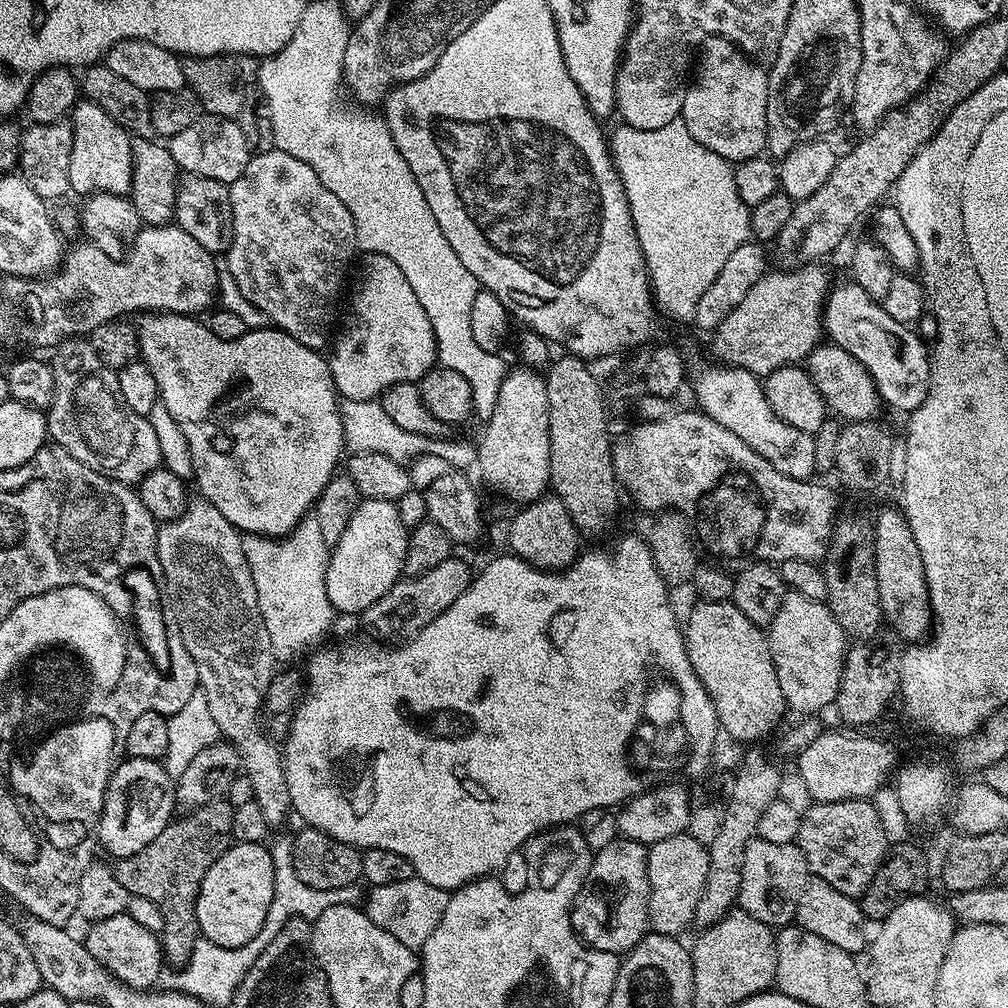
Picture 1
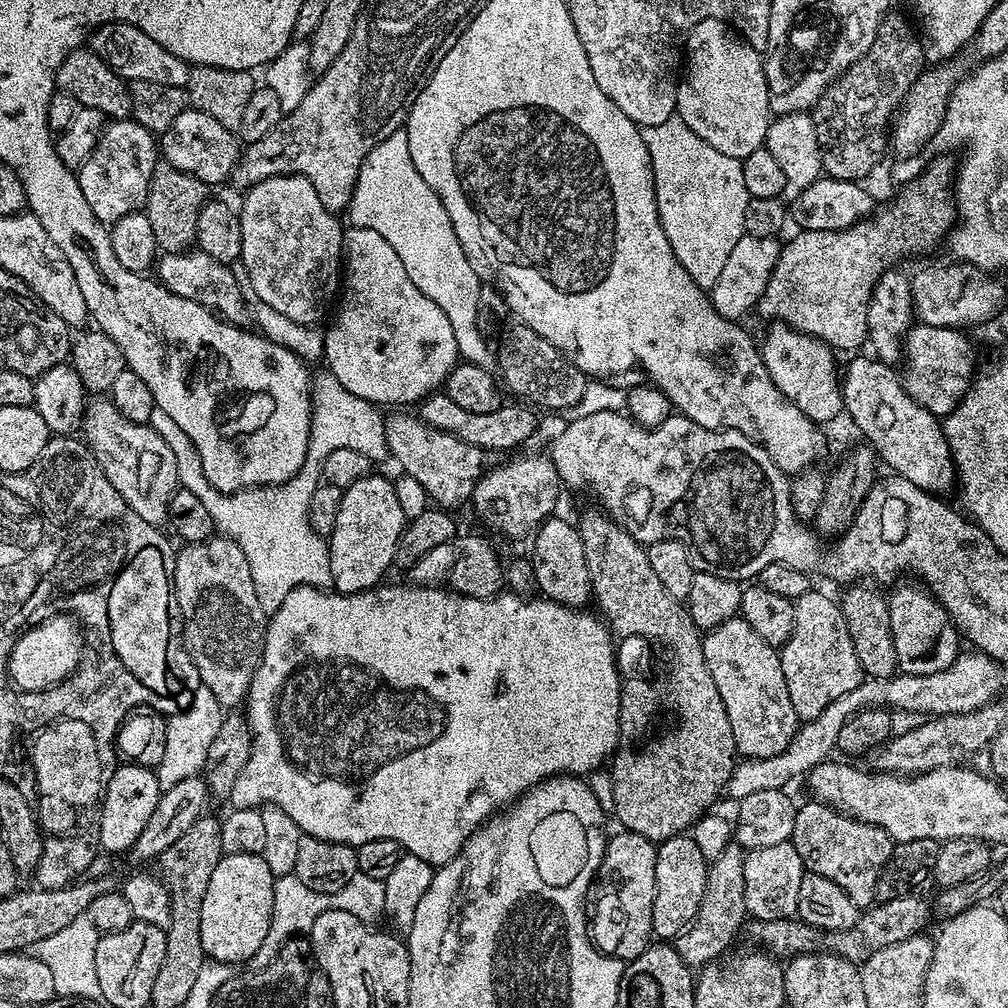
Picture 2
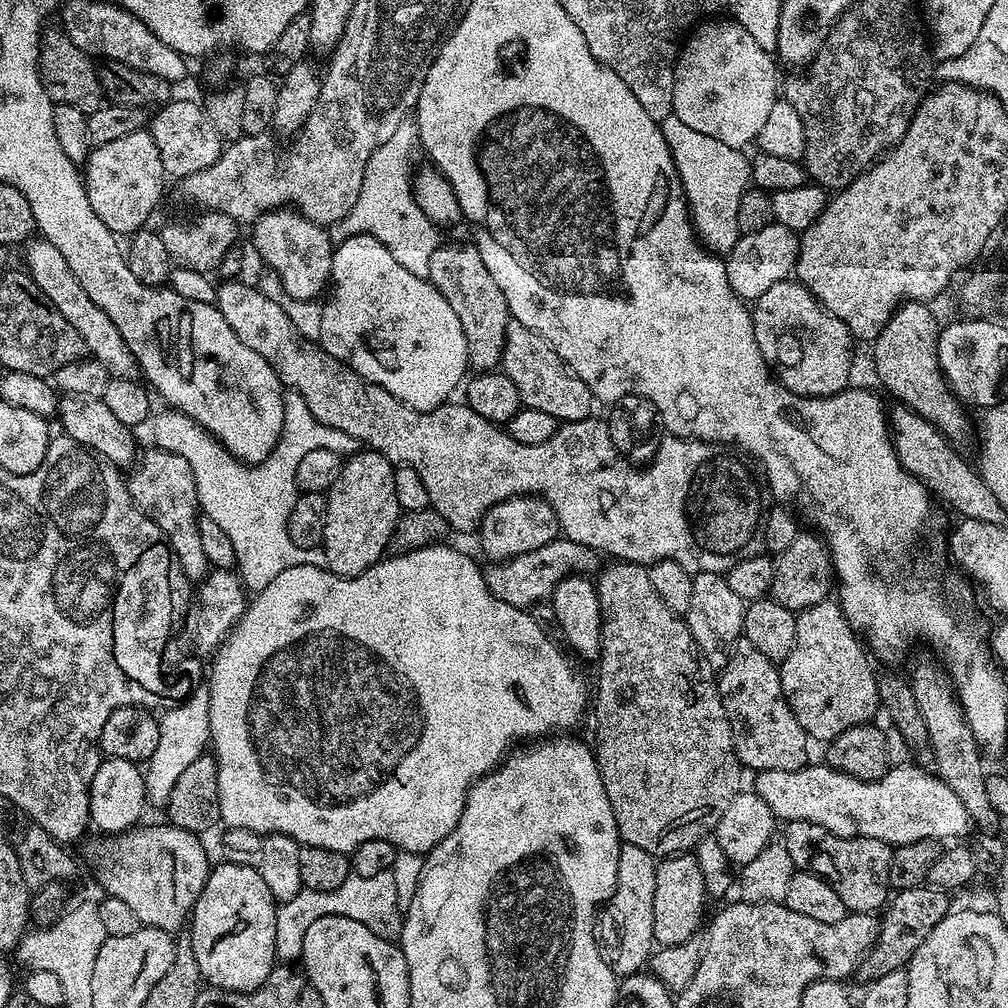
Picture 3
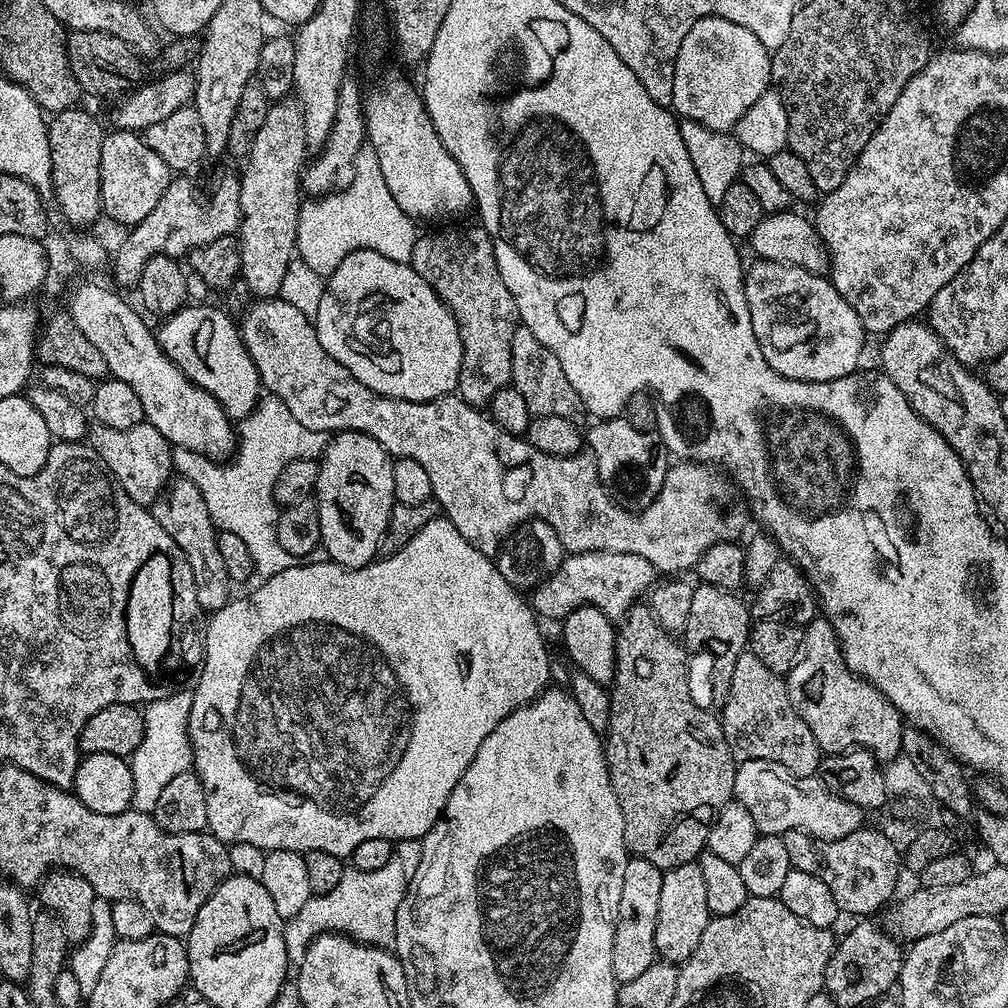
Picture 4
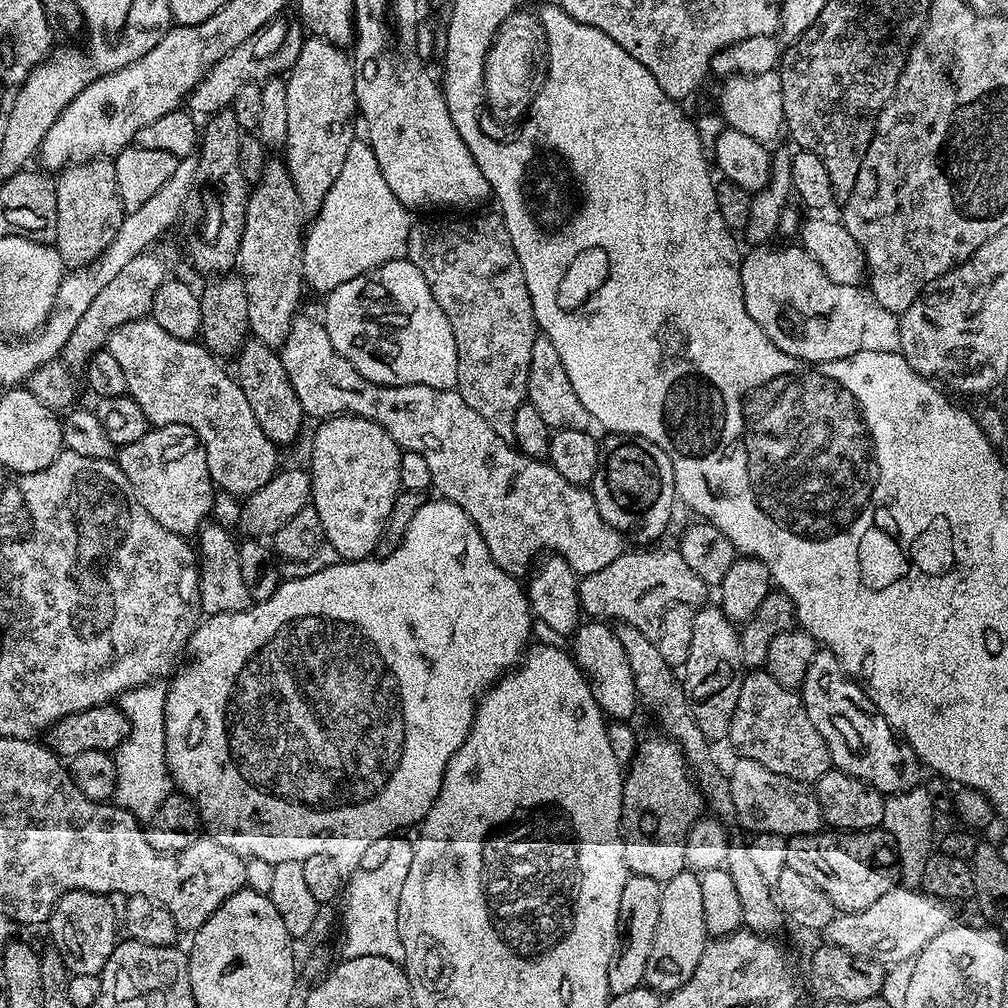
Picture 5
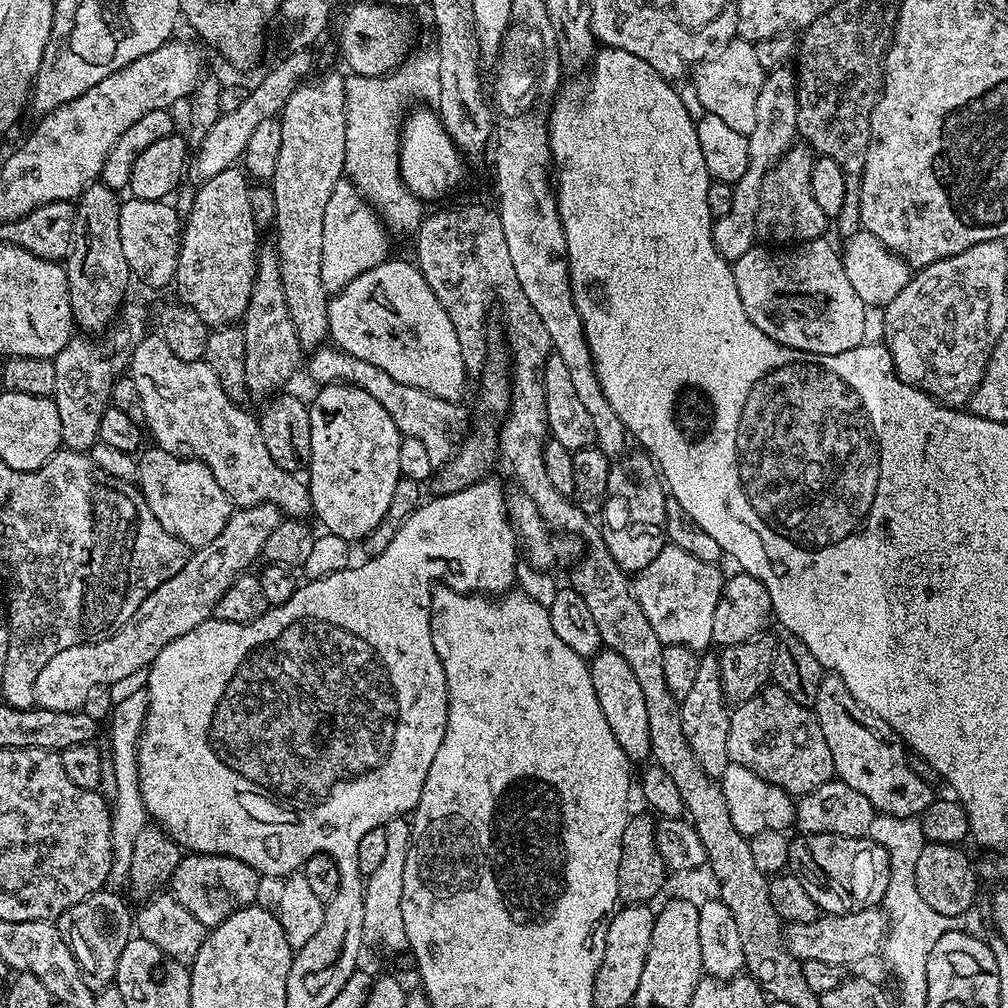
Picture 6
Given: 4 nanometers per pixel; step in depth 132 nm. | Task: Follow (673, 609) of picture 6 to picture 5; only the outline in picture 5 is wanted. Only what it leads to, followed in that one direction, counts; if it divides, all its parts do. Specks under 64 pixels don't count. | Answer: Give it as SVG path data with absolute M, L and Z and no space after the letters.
M675 547L656 548L653 552L632 552L632 550L625 550L625 552L618 558L614 558L614 562L610 562L610 566L602 566L602 570L598 570L594 574L585 576L580 580L580 607L587 613L587 615L588 612L592 615L589 617L607 618L612 622L619 621L621 624L629 624L630 626L634 626L634 630L640 630L642 634L655 638L660 635L660 626L658 622L664 617L664 612L669 606L672 604L690 604L693 606L703 605L705 601L707 601L704 599L707 598L708 592L710 592L709 585L704 584L702 578L698 578L698 574L694 574L694 570L690 570L690 566L686 566L686 558L682 558L682 554Z

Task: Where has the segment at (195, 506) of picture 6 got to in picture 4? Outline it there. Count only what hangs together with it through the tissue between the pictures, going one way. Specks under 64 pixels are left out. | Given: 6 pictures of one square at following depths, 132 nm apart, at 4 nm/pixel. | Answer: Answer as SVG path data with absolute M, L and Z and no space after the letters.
M93 423L88 429L86 443L96 451L96 457L103 462L112 479L134 498L134 502L150 506L173 479L173 445L150 423L130 426L130 430L114 430L114 426Z

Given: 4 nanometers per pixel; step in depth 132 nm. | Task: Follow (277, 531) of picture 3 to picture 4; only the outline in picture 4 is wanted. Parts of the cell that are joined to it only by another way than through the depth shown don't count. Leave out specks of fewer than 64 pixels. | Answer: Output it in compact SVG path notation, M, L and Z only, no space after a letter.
M271 394L257 400L256 409L239 421L238 436L238 447L227 462L217 462L213 457L178 447L173 447L172 462L183 479L194 482L194 486L202 490L206 510L210 510L217 529L238 534L250 550L255 575L267 578L298 563L297 557L286 554L286 550L278 546L276 523L281 509L274 498L278 474L282 474L290 462L323 456L330 436L302 426L302 422L290 414L286 402Z

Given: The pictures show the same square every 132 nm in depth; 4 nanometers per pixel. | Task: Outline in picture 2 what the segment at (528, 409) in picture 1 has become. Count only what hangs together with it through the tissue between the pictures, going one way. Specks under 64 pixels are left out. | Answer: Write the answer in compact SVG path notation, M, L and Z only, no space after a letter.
M547 455L515 456L508 458L513 460L485 471L472 491L470 504L476 507L478 515L484 516L486 523L493 524L502 535L527 537L555 513L552 511L562 493L562 485L560 475Z

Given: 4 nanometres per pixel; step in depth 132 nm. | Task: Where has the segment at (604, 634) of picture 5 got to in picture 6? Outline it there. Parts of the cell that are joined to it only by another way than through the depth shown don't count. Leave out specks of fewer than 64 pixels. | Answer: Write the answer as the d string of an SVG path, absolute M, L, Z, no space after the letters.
M601 647L588 665L590 678L594 682L594 694L598 694L598 706L602 706L602 714L606 714L606 722L610 722L610 730L614 730L614 738L618 738L618 746L628 755L629 760L647 761L652 754L650 746L650 721L646 718L646 697L642 695L642 686L634 670L630 670L630 662L622 658L612 648Z

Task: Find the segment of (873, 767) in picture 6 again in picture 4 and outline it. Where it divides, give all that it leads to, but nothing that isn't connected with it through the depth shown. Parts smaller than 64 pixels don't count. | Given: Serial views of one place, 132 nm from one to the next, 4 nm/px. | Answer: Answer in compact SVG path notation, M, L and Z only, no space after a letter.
M817 618L803 625L800 657L796 659L796 665L788 671L786 683L790 702L798 710L802 722L810 726L810 734L814 734L821 753L846 752L859 746L873 752L881 762L891 762L901 755L906 724L900 711L869 680L849 670L844 661L844 651L840 649L840 639L828 619Z

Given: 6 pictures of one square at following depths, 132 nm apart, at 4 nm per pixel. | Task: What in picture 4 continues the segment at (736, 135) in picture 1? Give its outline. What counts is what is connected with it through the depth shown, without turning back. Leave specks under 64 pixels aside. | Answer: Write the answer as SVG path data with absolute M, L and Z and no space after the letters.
M707 16L698 22L694 22L694 26L690 26L690 34L686 34L686 38L682 38L682 46L678 46L678 58L674 62L674 94L672 95L670 108L677 117L693 120L715 132L731 133L737 122L742 118L742 114L746 114L746 110L750 110L750 106L754 106L754 102L758 102L758 98L762 98L762 94L769 91L771 84L772 52L770 49L762 46L762 42L758 42L758 37L755 34L750 34L750 30L746 30L746 26L738 26L726 18Z

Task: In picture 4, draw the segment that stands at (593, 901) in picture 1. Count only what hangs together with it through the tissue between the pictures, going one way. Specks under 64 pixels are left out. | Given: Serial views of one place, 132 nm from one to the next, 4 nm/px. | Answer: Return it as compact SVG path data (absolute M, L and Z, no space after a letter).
M632 856L626 862L626 874L622 878L622 902L618 902L618 922L614 930L612 965L614 978L620 984L641 976L651 964L657 963L654 946L654 930L658 922L658 898L662 894L664 872L646 858Z

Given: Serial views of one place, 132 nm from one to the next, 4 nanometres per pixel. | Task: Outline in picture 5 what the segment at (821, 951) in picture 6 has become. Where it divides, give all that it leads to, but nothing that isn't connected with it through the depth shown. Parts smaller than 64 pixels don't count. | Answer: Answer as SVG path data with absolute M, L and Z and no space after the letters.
M897 886L882 894L878 902L866 906L866 910L837 914L822 936L827 943L850 954L877 960L885 966L908 964L928 945L930 938L938 938L942 930L953 927L952 908L949 901L939 900L915 887Z

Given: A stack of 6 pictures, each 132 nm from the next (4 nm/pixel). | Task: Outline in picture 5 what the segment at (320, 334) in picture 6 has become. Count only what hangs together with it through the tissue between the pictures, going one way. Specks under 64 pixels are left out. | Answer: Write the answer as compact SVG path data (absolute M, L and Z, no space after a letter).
M319 38L305 39L294 66L286 76L287 135L282 159L288 165L292 188L305 213L320 211L342 162L350 150L354 133L352 119L358 116L354 94L354 70L349 53L341 45Z

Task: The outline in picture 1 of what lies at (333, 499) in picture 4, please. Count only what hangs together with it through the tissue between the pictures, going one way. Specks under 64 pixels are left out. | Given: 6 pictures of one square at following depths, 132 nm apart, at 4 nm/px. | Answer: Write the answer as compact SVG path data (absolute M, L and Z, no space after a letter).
M361 499L350 514L350 522L346 522L346 530L342 530L342 538L331 545L328 557L326 598L337 613L363 614L402 579L409 531L393 501Z

